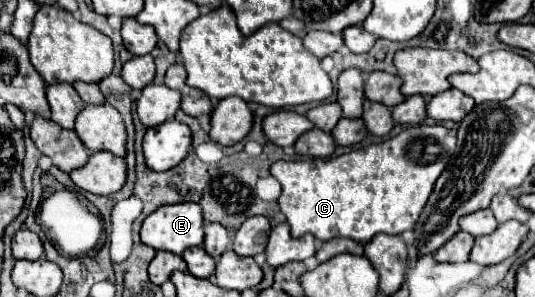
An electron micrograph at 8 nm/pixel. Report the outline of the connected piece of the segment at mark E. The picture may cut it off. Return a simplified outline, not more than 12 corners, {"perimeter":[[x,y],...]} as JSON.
{"perimeter":[[195,202],[161,206],[141,242],[173,254],[203,244]]}

